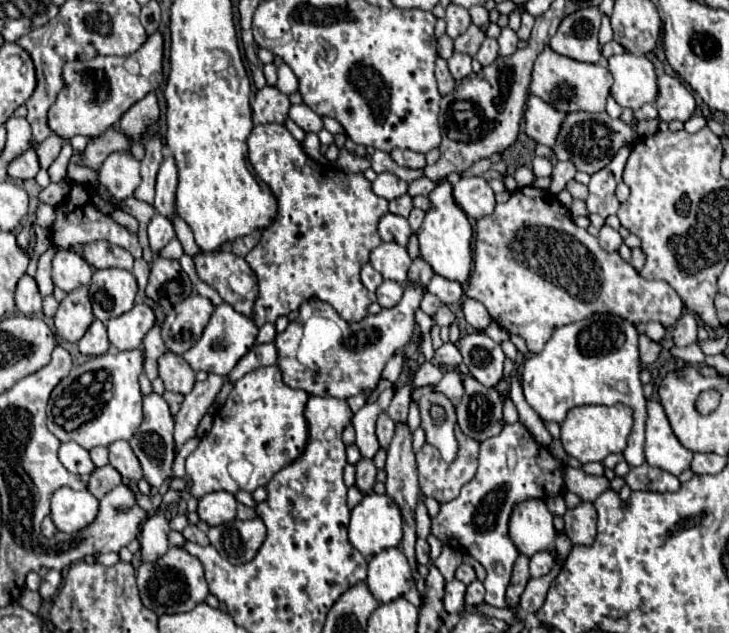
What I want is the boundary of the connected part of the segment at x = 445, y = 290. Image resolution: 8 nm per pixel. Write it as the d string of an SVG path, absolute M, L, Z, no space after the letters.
M433 276L431 284L427 288L433 296L437 296L441 300L441 304L455 304L461 300L463 296L463 288L459 282L447 280L443 276Z

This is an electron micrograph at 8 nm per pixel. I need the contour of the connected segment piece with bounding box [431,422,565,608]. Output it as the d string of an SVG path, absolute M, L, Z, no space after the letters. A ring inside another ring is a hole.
M505 424L499 436L481 442L479 468L471 482L461 488L461 494L439 506L439 514L433 518L431 532L443 544L457 544L459 550L467 550L481 566L487 570L485 602L497 608L507 608L505 590L511 580L511 568L517 558L517 548L509 538L507 522L511 508L531 498L533 494L543 494L551 498L565 492L563 484L563 464L551 456L549 450L539 446L531 432L521 424Z

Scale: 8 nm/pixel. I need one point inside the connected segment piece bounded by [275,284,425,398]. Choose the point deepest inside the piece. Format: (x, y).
(351, 362)

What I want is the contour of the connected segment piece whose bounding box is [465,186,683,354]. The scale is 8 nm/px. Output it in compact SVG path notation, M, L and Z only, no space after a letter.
M535 186L517 188L507 202L495 206L491 216L477 220L473 276L469 278L465 296L479 300L487 308L491 320L509 334L521 336L533 354L543 350L555 328L579 322L595 312L611 312L633 324L655 320L665 326L675 326L677 318L683 314L683 302L667 282L649 282L641 278L637 270L617 252L609 254L599 248L595 236L573 224L571 212L557 200L555 194Z

